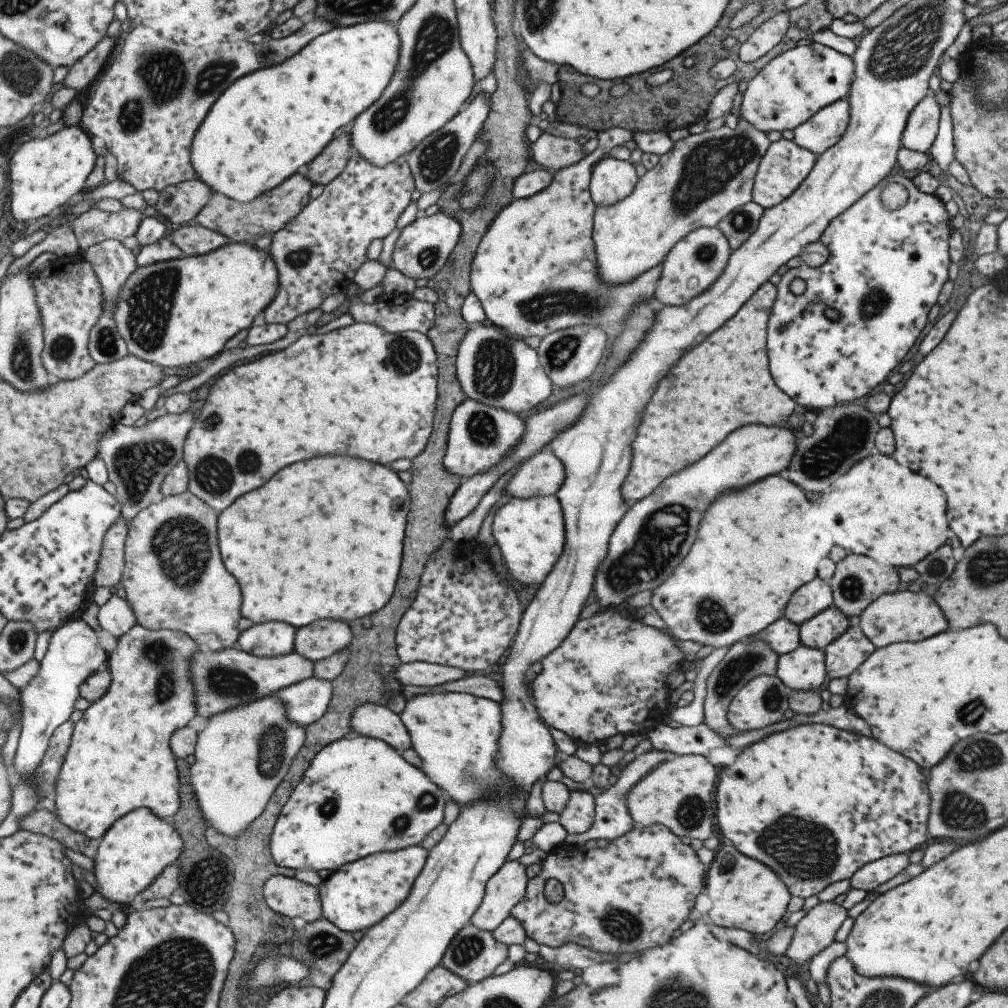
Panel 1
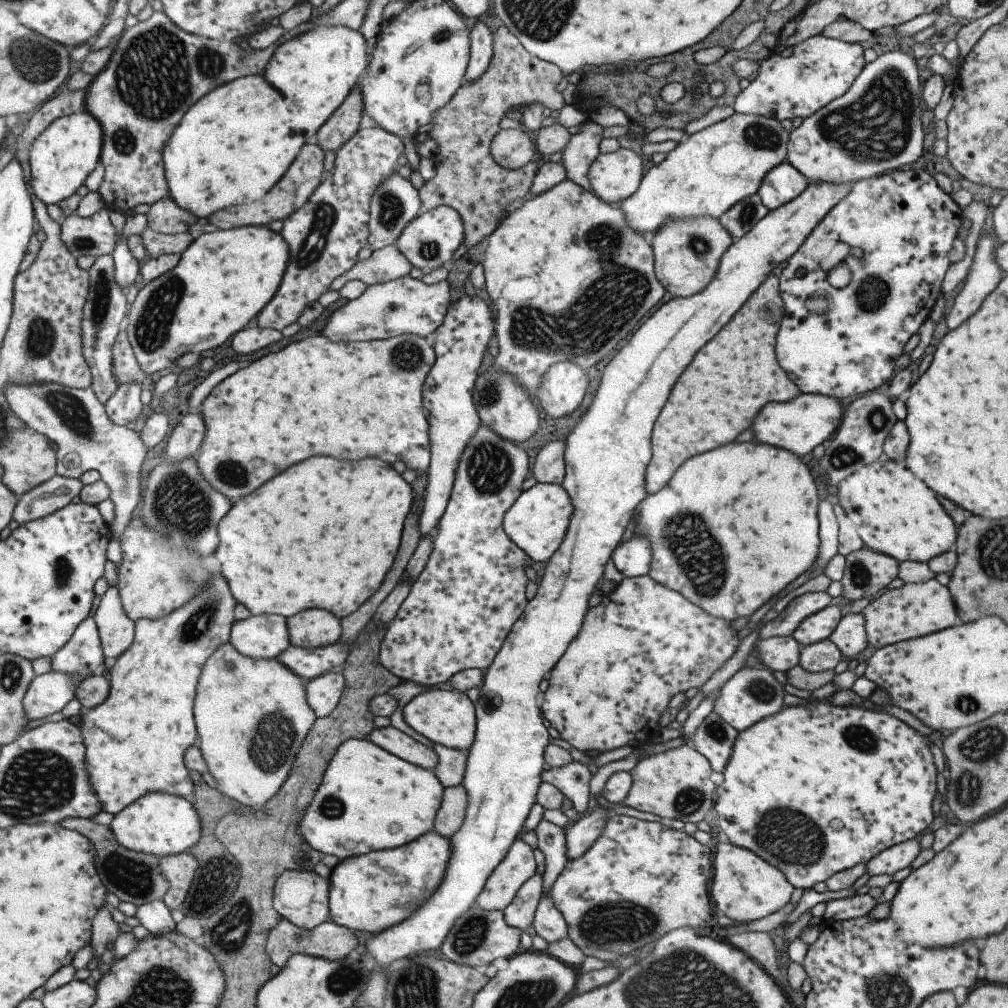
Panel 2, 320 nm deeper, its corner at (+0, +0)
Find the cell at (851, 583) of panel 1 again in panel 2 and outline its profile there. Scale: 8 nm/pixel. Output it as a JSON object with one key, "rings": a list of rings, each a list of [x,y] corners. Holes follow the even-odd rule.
{"rings":[[[866,547],[850,552],[844,559],[841,595],[851,602],[874,598],[898,576],[898,561]]]}

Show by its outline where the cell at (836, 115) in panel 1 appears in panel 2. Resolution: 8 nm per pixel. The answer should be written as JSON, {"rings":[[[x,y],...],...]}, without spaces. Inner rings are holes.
{"rings":[[[888,51],[865,63],[851,86],[841,95],[805,117],[797,128],[788,134],[785,162],[799,171],[808,182],[854,183],[873,178],[901,166],[913,164],[923,149],[921,129],[921,88],[913,55],[903,51]]]}

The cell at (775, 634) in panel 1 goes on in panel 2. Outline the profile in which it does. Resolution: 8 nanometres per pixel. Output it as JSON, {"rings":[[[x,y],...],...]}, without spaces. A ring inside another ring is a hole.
{"rings":[[[769,637],[754,642],[758,661],[773,673],[784,673],[798,664],[801,647],[793,637]]]}

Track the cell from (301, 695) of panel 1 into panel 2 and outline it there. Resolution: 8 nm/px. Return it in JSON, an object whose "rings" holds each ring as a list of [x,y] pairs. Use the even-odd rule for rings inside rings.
{"rings":[[[342,669],[331,670],[307,682],[311,708],[319,717],[333,715],[346,690],[346,675]]]}

